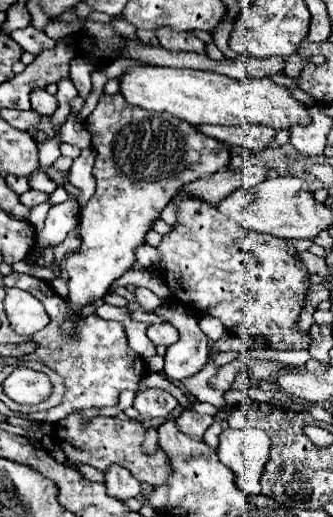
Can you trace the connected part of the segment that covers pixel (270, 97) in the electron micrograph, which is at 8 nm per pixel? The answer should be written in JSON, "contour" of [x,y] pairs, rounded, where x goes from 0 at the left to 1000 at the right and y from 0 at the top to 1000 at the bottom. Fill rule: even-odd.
{"contour":[[[396,128],[360,147],[360,182],[396,205],[511,217],[517,224],[571,240],[799,240],[823,251],[871,248],[883,240],[925,240],[925,213],[877,182],[805,151],[721,159],[649,139],[505,132],[505,128]]]}

